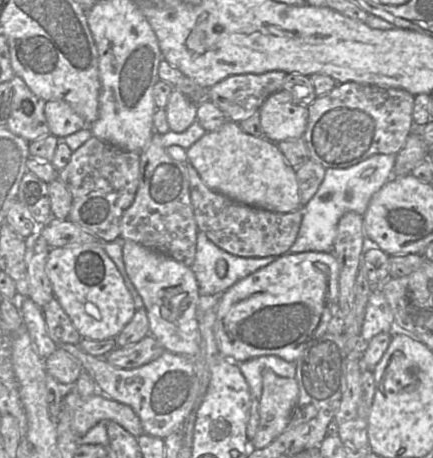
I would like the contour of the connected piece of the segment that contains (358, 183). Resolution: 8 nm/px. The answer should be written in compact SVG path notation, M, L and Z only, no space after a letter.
M376 154L364 161L349 168L327 168L325 176L315 195L310 201L301 206L302 220L298 236L292 245L290 252L332 252L335 238L337 236L337 227L340 218L347 212L353 211L363 215L373 195L394 175L394 167L397 154Z

